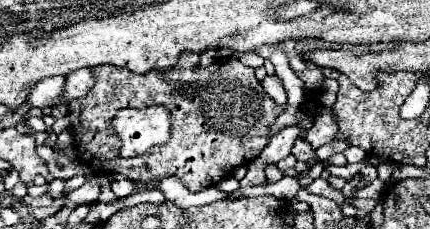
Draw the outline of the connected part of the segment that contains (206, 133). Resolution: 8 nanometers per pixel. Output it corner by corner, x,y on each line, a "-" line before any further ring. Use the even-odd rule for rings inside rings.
183,52
171,69
147,71
143,75
113,65
93,67
93,89
85,97
69,103
67,113
71,119
71,133
81,139
81,143
73,147
77,159
95,175
117,173
129,177
133,183
151,183
167,175
177,175
189,191
217,185
219,179
229,177
235,167
253,161
269,143
269,125
283,107
271,101
255,79
255,71
239,59
223,59
205,69
195,69
198,65
199,55
-
149,105
165,105
171,111
171,141
151,147
143,155
119,159
119,139
113,131
103,131
103,127
109,125
117,109
143,109

